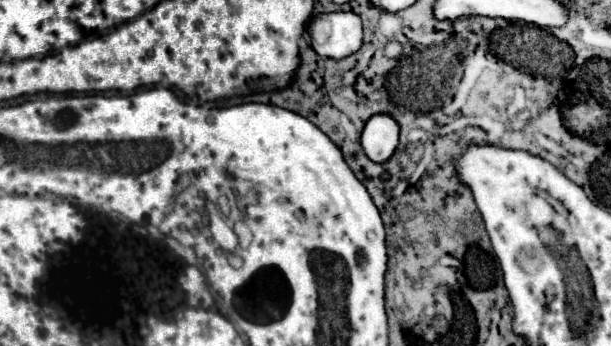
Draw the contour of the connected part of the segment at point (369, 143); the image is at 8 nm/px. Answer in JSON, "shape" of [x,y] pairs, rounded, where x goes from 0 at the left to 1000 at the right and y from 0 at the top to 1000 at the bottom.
{"shape":[[[632,327],[609,332],[592,379],[592,425],[599,448],[615,465],[628,471],[642,454],[642,442],[651,425],[651,396],[655,396],[655,361],[648,344],[642,344]]]}

